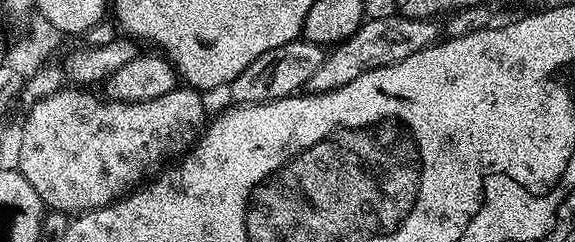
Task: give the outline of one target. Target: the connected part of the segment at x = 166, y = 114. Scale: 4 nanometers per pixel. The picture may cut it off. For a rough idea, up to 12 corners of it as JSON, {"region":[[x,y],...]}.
{"region":[[204,97],[26,109],[17,170],[57,212],[122,200],[190,152]]}

